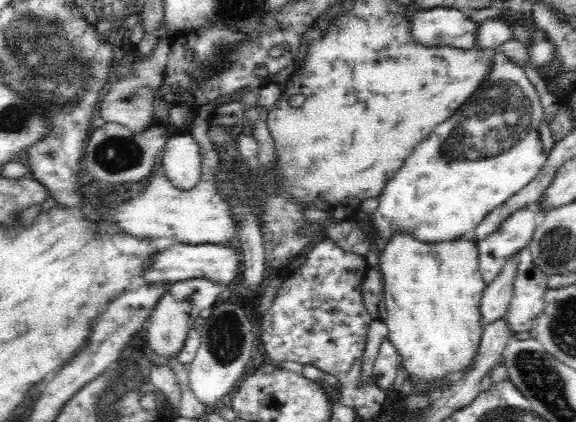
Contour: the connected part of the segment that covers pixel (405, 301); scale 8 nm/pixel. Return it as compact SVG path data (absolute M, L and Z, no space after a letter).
M408 230L391 233L379 252L378 265L382 276L384 309L387 313L388 339L396 347L408 379L421 390L432 380L439 380L448 373L465 370L473 361L479 346L482 327L479 322L479 305L487 287L480 273L480 250L474 238L458 236L454 240L428 242L418 240Z

